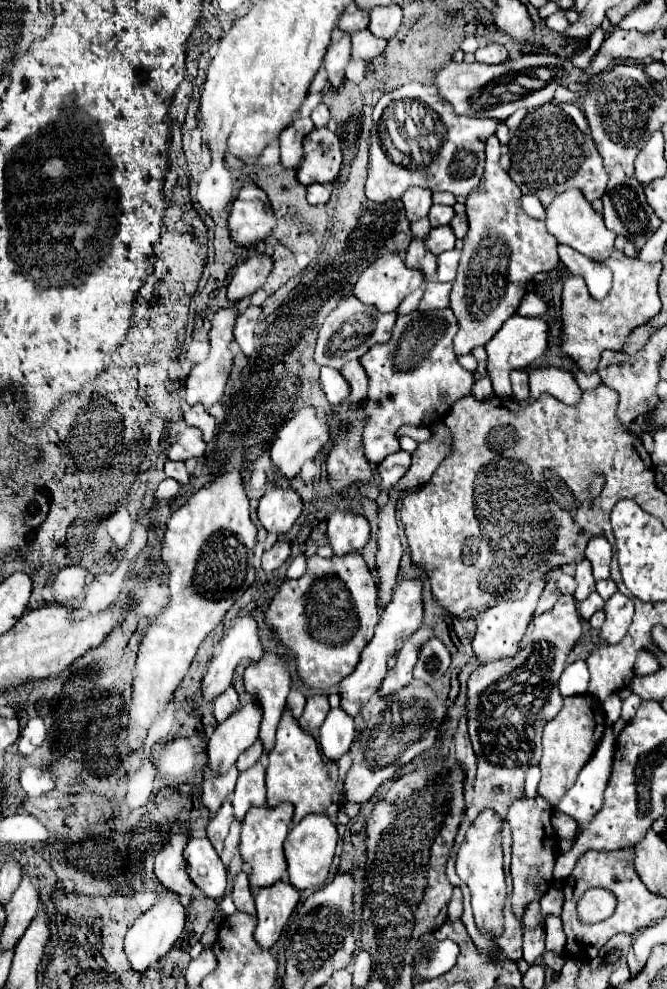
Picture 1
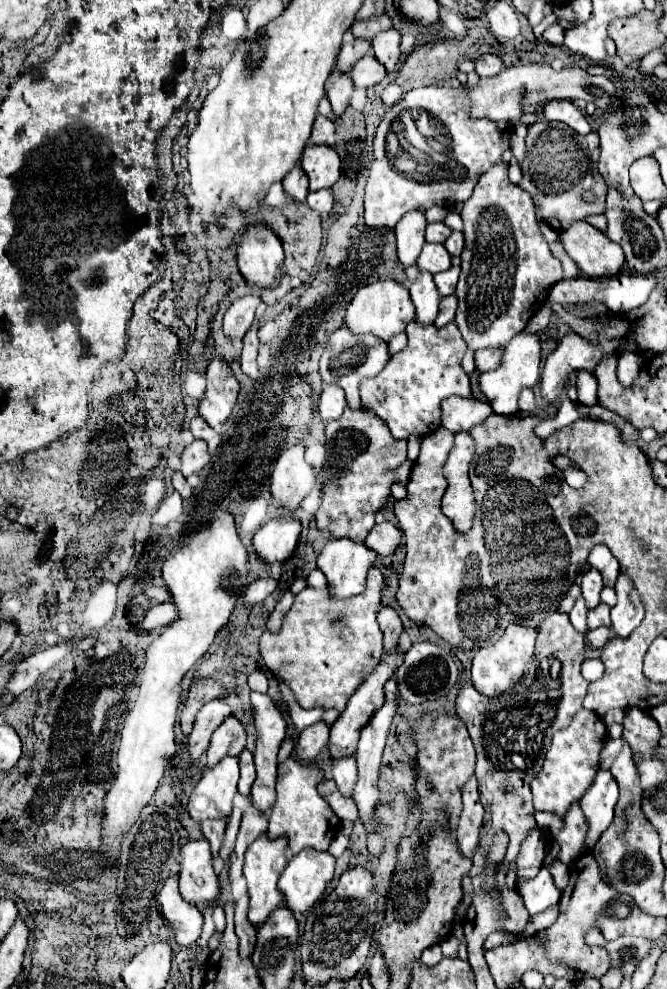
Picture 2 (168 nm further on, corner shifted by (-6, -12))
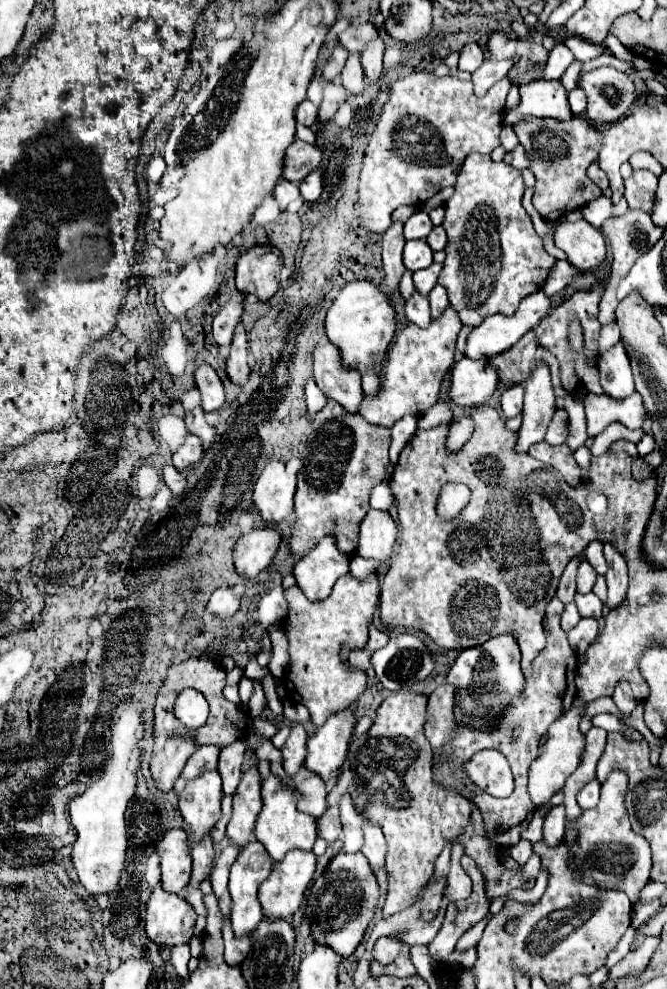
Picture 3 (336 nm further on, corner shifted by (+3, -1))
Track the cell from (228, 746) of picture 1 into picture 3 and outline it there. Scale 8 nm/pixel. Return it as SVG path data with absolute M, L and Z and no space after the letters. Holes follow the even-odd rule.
M207 771L191 781L179 795L179 811L191 827L191 843L199 841L205 833L211 831L215 821L221 817L221 777L219 771Z

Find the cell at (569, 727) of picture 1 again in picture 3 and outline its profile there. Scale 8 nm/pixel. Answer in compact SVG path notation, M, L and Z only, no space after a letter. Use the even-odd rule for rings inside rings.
M573 705L569 711L565 711L555 723L551 723L547 731L547 739L543 745L543 753L531 763L529 767L529 795L535 807L541 807L545 801L549 801L557 791L561 791L565 779L579 767L583 751L585 751L585 735L579 731L581 711L577 705Z

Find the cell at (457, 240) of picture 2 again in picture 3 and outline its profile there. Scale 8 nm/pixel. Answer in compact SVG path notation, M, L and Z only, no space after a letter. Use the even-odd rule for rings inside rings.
M439 225L439 227L433 227L433 231L429 233L429 237L427 237L427 243L429 243L429 247L433 249L433 251L441 251L441 249L445 249L445 245L447 245L447 233L445 233L445 229Z

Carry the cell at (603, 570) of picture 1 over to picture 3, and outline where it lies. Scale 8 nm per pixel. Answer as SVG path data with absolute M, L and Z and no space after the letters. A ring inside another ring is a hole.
M591 541L591 545L587 545L587 549L585 549L585 559L591 563L591 567L593 567L599 575L605 575L607 563L605 563L605 557L603 557L603 543L601 543L601 541Z

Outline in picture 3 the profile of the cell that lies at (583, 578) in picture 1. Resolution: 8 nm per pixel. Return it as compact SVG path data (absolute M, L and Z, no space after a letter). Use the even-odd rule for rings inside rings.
M581 559L577 573L577 593L589 593L595 585L595 579L597 579L595 569L585 559Z

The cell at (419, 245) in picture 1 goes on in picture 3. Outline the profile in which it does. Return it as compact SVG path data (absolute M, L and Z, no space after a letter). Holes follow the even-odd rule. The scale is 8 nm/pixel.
M415 293L405 301L405 317L419 325L419 327L427 327L431 323L431 313L429 313L429 305L427 305L427 297L421 293Z

